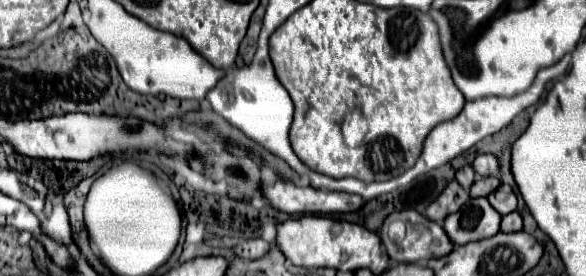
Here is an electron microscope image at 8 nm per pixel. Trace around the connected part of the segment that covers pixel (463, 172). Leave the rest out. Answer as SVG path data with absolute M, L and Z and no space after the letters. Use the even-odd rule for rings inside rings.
M462 166L458 172L456 172L456 182L458 184L462 184L462 188L470 188L472 186L472 182L474 182L474 170L472 170L472 166Z

